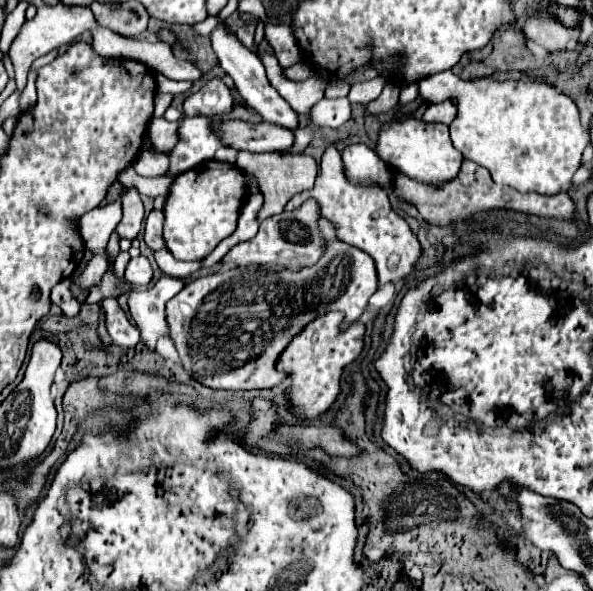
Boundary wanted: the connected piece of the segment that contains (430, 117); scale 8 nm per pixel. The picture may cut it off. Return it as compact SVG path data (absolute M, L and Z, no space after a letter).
M443 101L443 103L431 103L427 105L425 113L423 113L423 121L429 121L429 123L445 123L445 125L451 125L453 117L457 115L457 109L451 101Z

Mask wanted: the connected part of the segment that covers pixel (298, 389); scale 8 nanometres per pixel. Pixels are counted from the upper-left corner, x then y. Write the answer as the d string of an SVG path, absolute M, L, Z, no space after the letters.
M337 311L325 313L317 317L313 323L309 323L281 353L277 361L277 369L291 373L291 403L297 417L303 419L317 419L323 411L331 407L331 403L337 399L339 393L339 377L343 373L343 367L351 363L363 349L363 323L353 323L345 333L339 331L343 315Z

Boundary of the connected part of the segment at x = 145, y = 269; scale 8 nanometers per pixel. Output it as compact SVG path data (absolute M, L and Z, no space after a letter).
M139 255L137 259L131 259L129 265L127 265L127 269L125 269L125 279L129 283L137 285L137 287L149 285L151 279L153 279L153 271L151 271L149 261L143 255Z

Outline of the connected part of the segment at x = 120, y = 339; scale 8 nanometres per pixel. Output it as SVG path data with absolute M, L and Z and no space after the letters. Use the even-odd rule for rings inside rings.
M105 299L103 301L103 311L105 311L105 327L107 333L111 335L113 343L121 347L135 347L141 339L141 333L135 325L129 323L125 311L119 307L117 299Z

